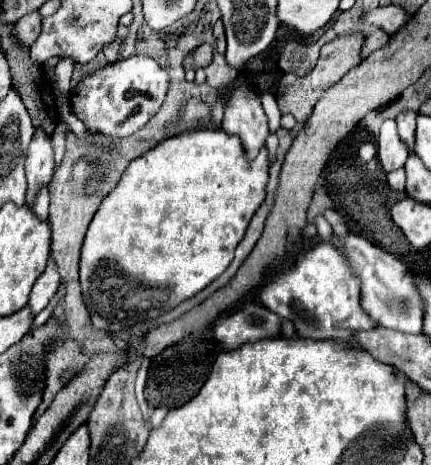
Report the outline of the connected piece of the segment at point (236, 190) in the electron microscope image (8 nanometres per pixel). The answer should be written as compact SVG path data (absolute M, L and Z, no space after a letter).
M198 129L168 137L130 161L118 185L96 211L80 251L80 287L94 329L126 331L164 315L210 285L234 259L236 245L264 201L266 181L266 149L254 161L248 161L240 139L220 129Z

